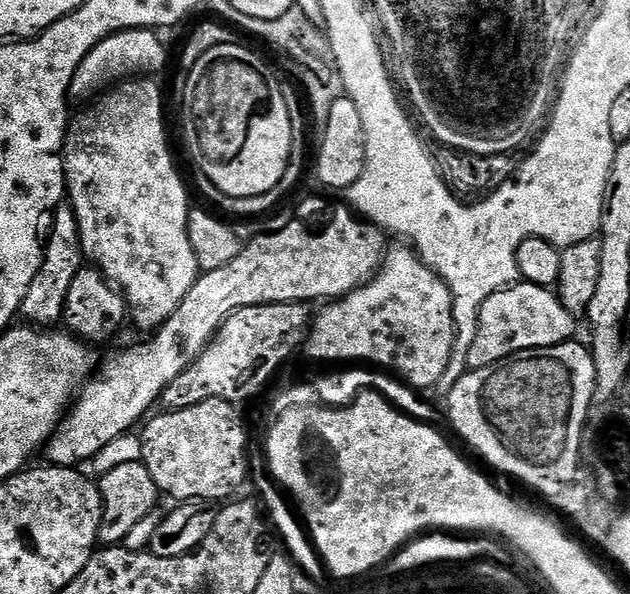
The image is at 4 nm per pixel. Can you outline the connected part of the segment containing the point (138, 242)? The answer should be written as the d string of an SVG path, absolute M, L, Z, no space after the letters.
M134 78L129 82L122 82L111 87L101 98L95 99L89 106L83 107L86 109L75 120L73 117L69 121L64 145L65 195L76 214L83 257L93 267L102 271L111 284L120 289L122 295L126 298L129 319L135 320L142 328L150 328L149 330L157 329L178 309L180 302L184 302L184 294L188 294L188 290L192 290L192 286L197 282L200 275L198 259L194 257L194 251L190 245L190 235L188 234L192 205L190 205L189 198L186 197L186 188L182 185L182 176L174 169L174 160L170 157L170 148L166 145L166 124L162 121L162 92L154 83L155 81L150 78Z

